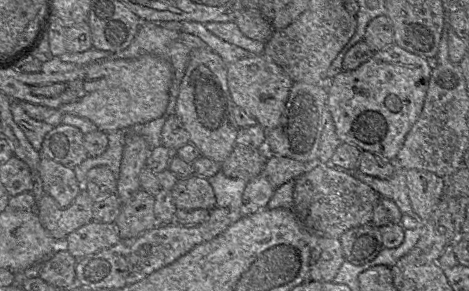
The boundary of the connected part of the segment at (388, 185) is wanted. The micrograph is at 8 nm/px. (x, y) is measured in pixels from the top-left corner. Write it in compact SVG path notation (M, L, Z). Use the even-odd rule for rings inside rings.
M395 165L389 176L373 177L356 169L333 167L334 171L348 173L366 183L378 197L387 197L397 206L400 216L414 216L405 186L405 168Z

